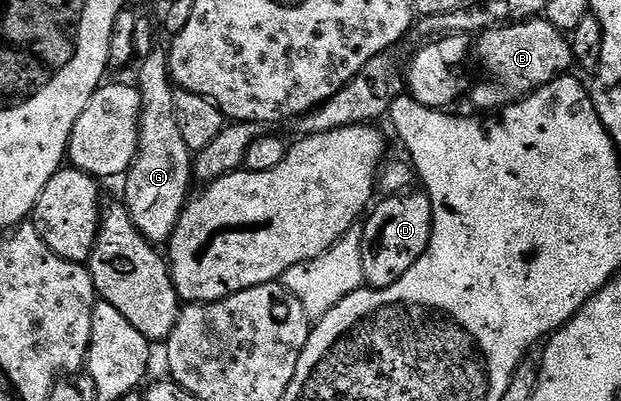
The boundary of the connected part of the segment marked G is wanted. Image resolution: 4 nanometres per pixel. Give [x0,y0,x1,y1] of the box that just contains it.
[121,50,193,246]

